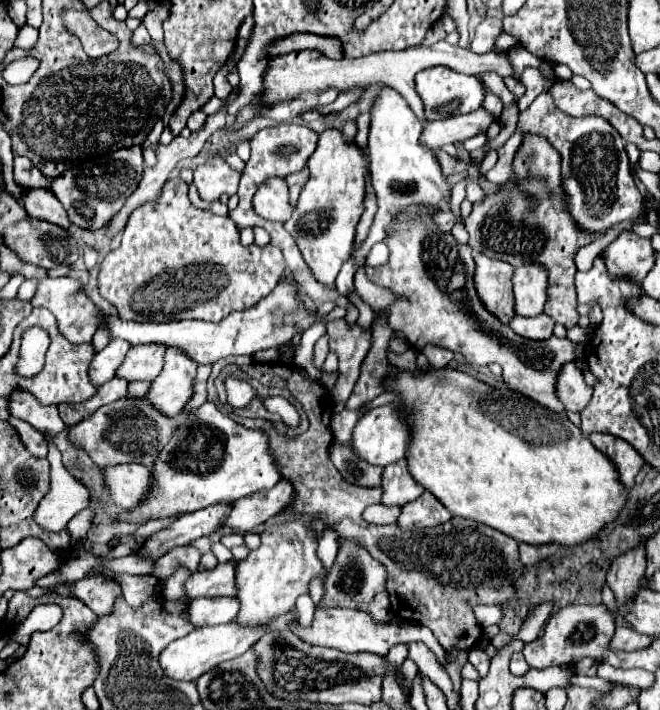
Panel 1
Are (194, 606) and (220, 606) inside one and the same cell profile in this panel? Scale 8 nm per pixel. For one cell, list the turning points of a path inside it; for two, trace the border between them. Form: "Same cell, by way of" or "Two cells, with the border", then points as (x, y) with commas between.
Same cell, by way of (207, 607)

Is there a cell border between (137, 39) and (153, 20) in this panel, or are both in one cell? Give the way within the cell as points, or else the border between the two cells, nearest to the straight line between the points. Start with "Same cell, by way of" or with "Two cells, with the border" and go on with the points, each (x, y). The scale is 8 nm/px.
Two cells, with the border (142, 24), (145, 25), (146, 29), (148, 30), (148, 33), (150, 34), (153, 43)

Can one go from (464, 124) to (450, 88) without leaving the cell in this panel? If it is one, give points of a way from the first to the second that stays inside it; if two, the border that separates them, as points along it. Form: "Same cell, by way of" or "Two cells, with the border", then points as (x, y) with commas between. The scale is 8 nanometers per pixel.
Two cells, with the border (428, 122), (448, 119), (454, 117), (455, 115), (464, 115), (467, 113), (472, 113), (473, 111), (482, 108)

